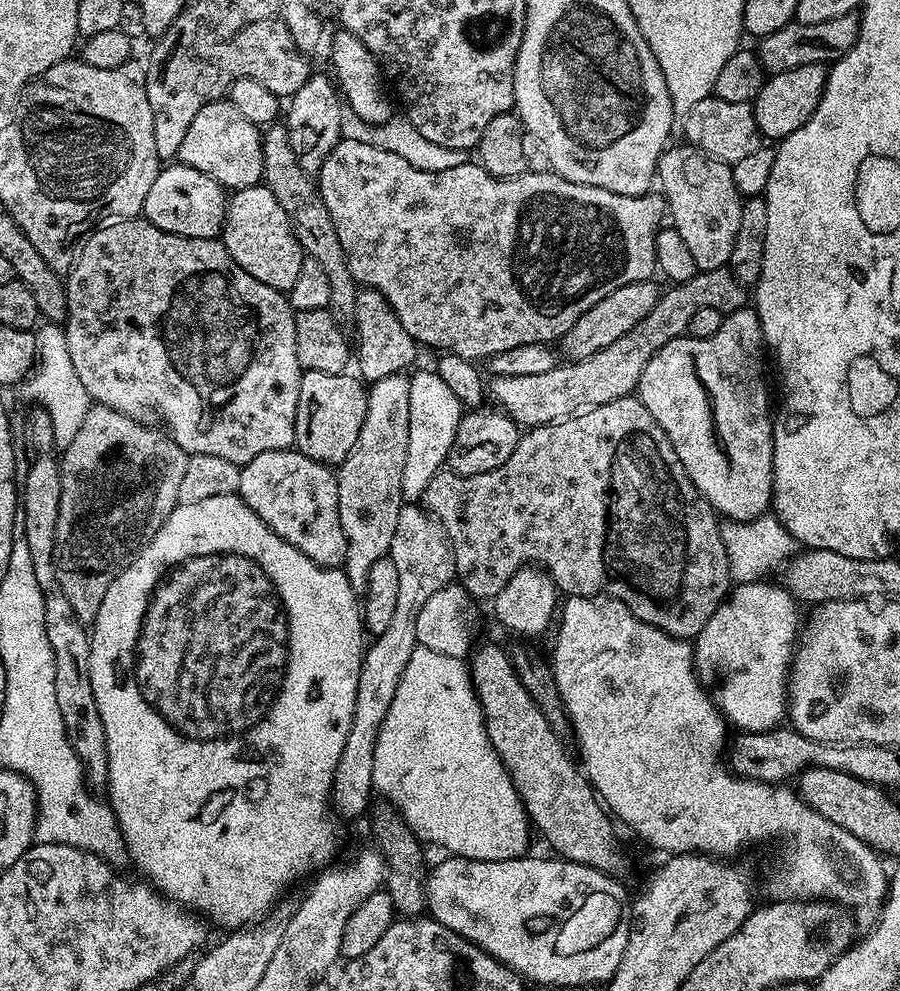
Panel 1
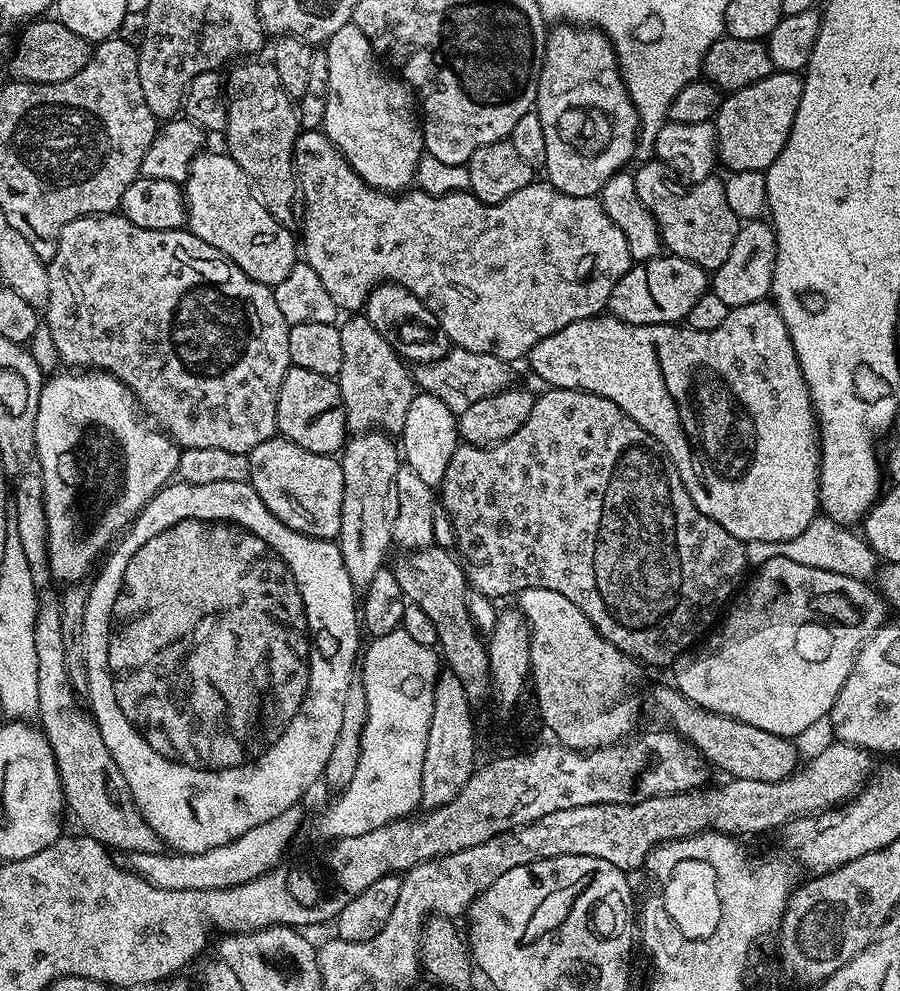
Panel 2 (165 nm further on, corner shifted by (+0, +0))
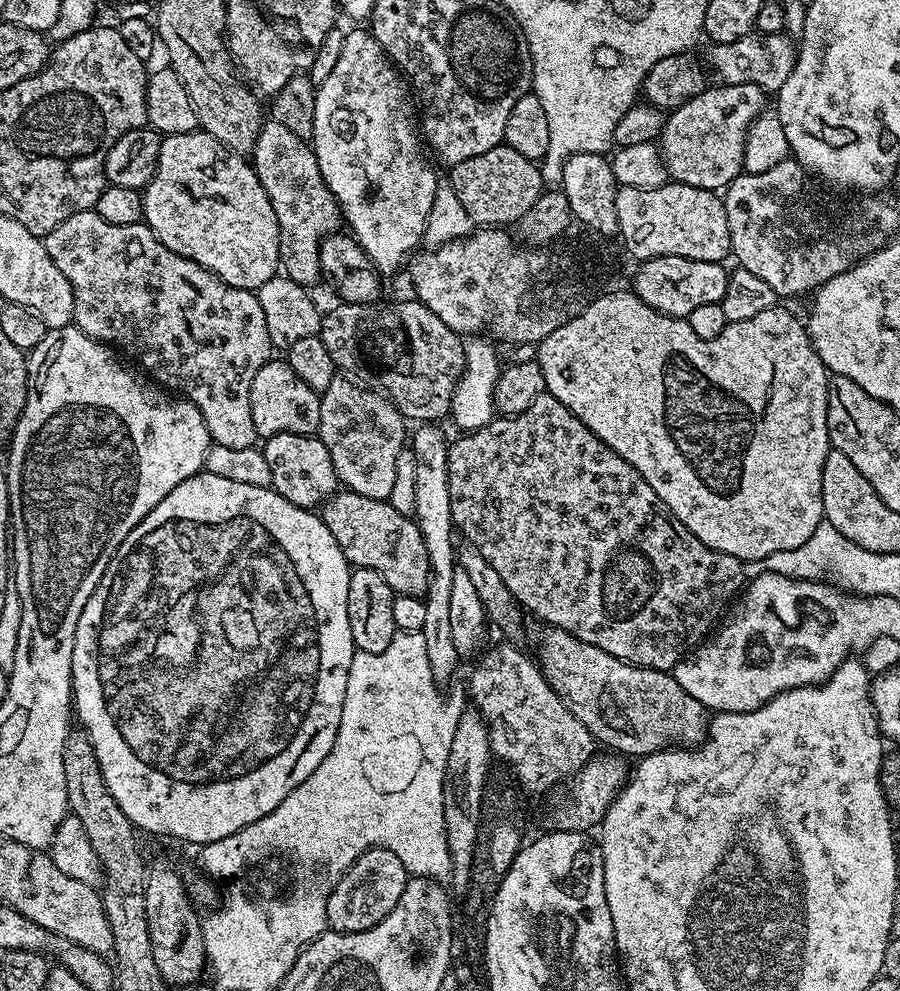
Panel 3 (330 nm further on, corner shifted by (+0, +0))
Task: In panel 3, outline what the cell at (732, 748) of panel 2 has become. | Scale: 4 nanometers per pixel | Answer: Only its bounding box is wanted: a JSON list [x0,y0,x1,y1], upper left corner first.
[538,626,710,758]

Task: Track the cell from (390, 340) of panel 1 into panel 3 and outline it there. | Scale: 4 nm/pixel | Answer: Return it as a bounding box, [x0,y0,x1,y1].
[318,375,406,500]

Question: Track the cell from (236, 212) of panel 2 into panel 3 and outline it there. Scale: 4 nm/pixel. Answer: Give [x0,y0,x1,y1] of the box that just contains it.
[142,130,281,290]

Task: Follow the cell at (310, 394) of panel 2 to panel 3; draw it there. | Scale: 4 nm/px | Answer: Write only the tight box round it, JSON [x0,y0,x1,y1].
[250,358,320,438]

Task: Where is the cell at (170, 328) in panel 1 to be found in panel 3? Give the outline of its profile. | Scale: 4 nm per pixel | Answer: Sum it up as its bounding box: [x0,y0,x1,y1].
[42,210,274,450]

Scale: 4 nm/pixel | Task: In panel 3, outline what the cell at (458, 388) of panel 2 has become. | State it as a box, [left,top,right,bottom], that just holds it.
[319,298,465,423]

